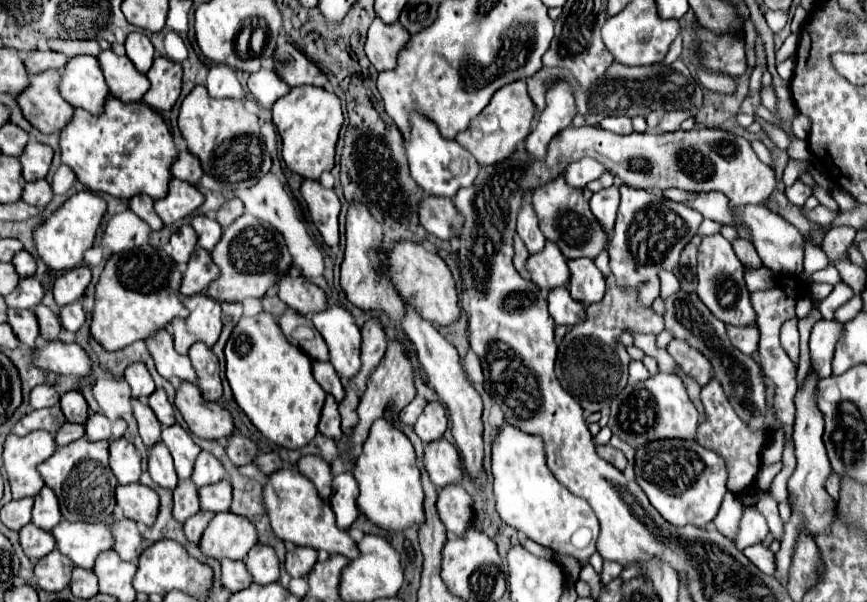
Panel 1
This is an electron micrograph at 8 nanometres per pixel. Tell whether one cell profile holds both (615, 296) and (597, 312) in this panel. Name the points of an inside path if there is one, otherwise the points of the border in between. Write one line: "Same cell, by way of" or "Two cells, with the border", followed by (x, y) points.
Same cell, by way of (613, 310)

